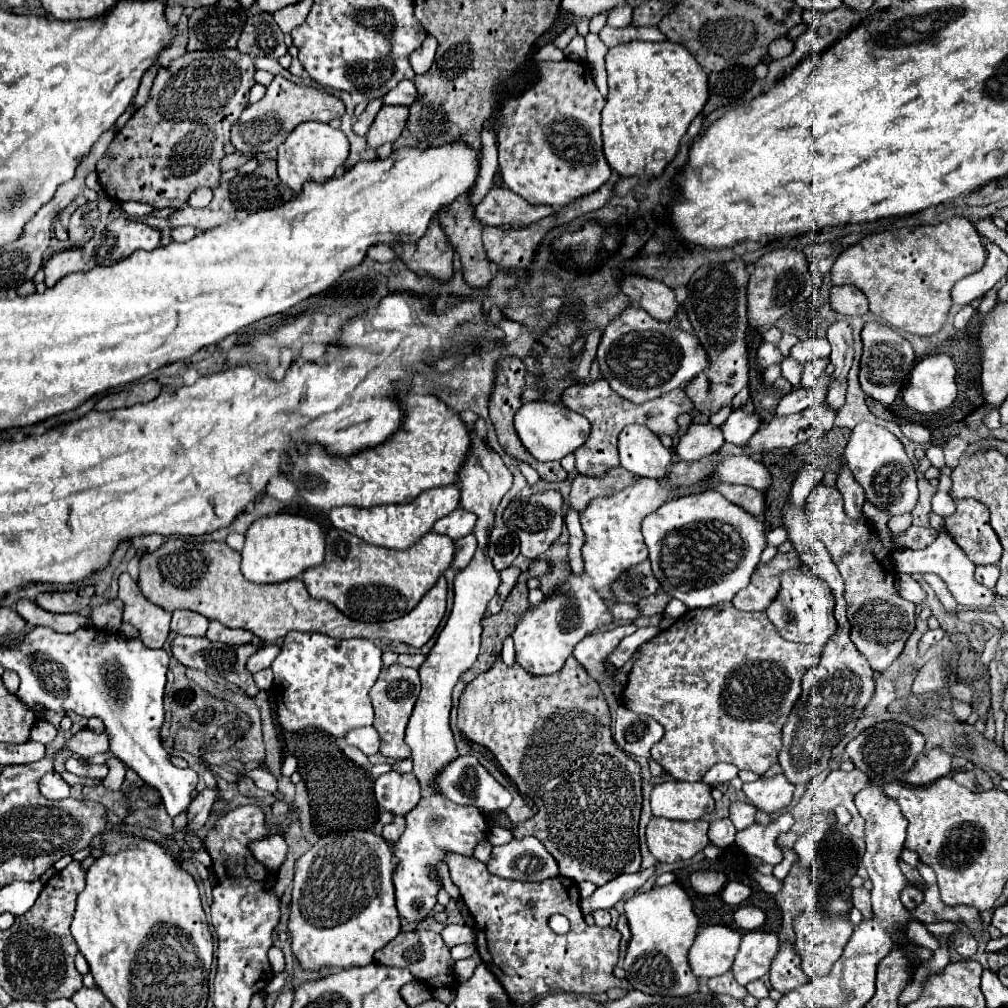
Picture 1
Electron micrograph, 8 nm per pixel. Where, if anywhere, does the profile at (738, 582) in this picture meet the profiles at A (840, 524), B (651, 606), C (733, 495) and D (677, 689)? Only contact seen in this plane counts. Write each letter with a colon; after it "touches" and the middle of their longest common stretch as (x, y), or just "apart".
A: apart
B: touches (666, 593)
C: touches (737, 504)
D: touches (710, 606)

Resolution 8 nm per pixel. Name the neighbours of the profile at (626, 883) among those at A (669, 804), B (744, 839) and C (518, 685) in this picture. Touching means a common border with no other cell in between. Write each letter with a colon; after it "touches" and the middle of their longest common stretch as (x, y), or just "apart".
A: apart
B: apart
C: touches (618, 876)

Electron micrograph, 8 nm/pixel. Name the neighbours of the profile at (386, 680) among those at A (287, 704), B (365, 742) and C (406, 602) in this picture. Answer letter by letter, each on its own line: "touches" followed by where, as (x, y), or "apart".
A: touches (371, 699)
B: touches (378, 735)
C: apart

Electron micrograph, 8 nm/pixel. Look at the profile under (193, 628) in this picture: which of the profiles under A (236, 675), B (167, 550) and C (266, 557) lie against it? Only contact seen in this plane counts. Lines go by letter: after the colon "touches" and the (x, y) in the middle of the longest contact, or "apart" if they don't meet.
A: touches (191, 635)
B: touches (192, 610)
C: apart

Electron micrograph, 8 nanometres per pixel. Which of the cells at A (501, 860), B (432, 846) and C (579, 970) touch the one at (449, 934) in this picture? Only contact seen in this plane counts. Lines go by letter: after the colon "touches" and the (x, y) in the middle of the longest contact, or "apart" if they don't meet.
A: apart
B: apart
C: touches (475, 935)

